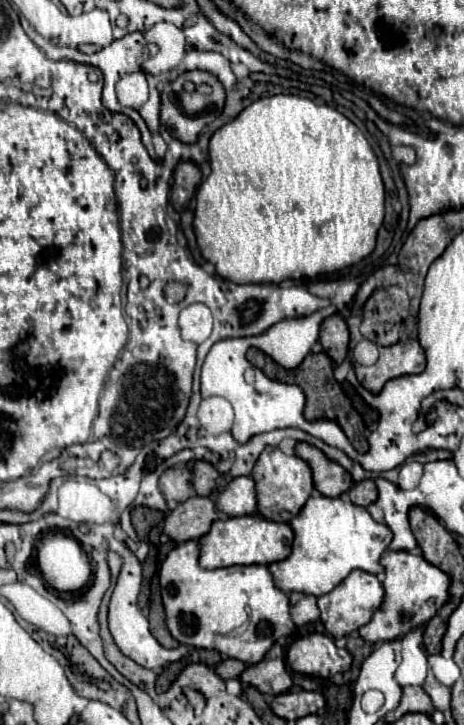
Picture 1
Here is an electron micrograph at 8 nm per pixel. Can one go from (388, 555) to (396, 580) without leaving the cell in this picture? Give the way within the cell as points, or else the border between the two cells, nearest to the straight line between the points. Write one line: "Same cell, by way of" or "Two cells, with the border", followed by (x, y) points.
Same cell, by way of (398, 567)

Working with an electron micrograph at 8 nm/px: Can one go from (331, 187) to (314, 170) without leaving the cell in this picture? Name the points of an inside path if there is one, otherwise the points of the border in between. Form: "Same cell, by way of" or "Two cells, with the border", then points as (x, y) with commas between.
Same cell, by way of (319, 183)

